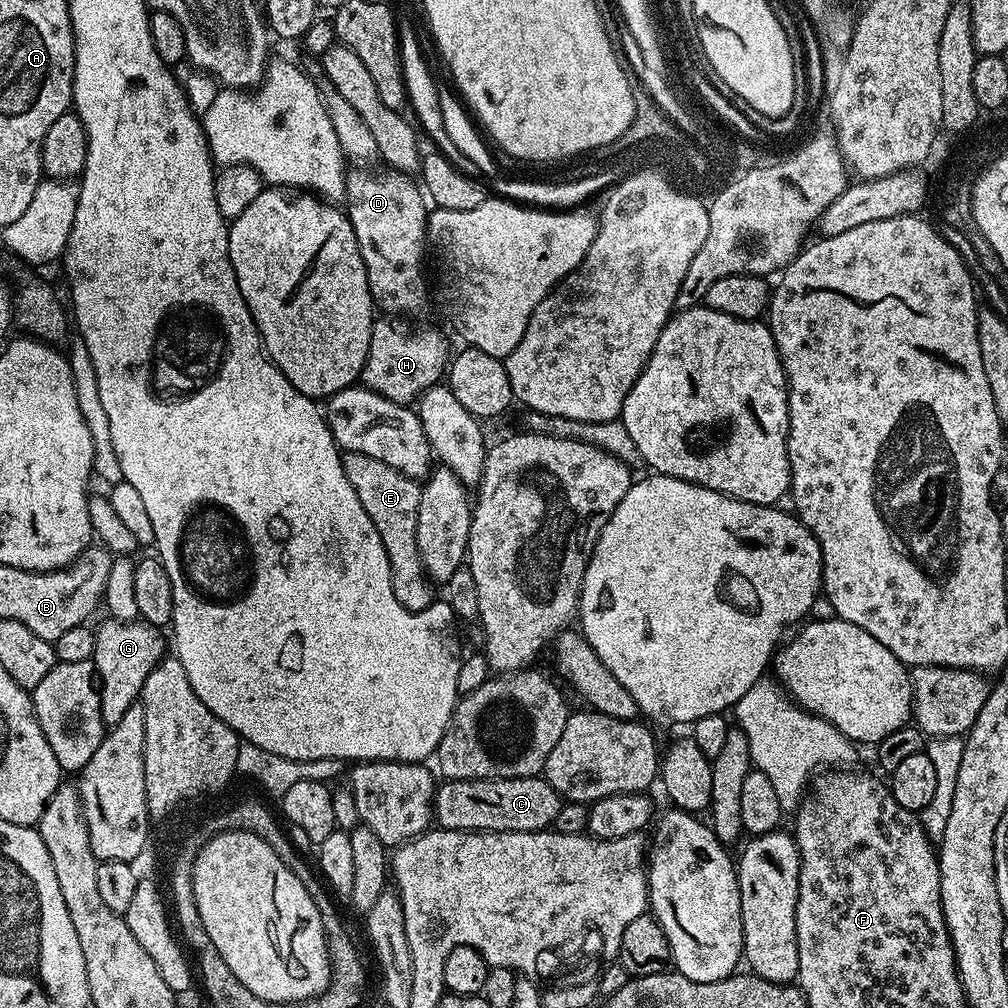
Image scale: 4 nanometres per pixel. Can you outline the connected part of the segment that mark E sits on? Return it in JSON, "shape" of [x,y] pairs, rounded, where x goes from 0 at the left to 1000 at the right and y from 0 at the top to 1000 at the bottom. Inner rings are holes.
{"shape":[[[341,448],[339,455],[341,469],[347,482],[351,482],[351,490],[355,490],[355,498],[359,498],[359,506],[367,510],[367,518],[371,518],[383,542],[391,593],[395,593],[397,600],[408,607],[423,605],[431,598],[431,583],[421,569],[419,554],[415,550],[415,494],[418,481],[403,474],[403,470],[391,466],[391,462],[383,462],[383,458],[363,450]]]}

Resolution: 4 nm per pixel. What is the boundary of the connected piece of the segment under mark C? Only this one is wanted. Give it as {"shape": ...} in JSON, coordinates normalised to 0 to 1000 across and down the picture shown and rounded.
{"shape":[[[536,770],[505,774],[440,774],[431,791],[431,813],[438,821],[459,825],[539,825],[548,821],[558,792]]]}

